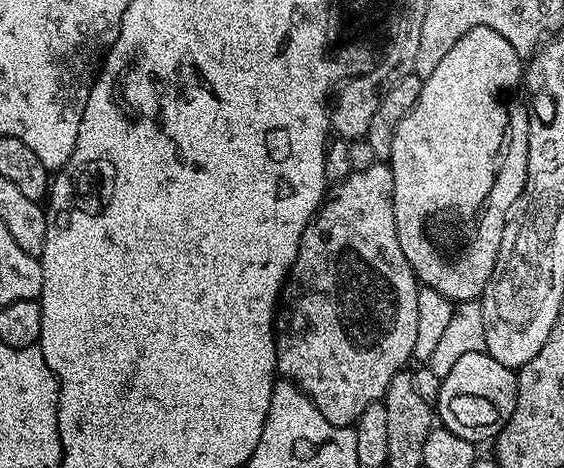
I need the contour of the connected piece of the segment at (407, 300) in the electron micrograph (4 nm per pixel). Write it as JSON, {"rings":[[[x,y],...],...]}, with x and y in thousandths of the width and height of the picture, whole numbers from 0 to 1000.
{"rings":[[[668,346],[654,355],[654,363],[621,368],[610,385],[589,391],[582,400],[573,434],[566,438],[557,462],[544,476],[541,500],[534,509],[534,526],[527,534],[527,551],[516,579],[509,583],[509,603],[495,635],[488,671],[488,754],[491,756],[491,795],[504,812],[516,812],[537,835],[553,859],[576,885],[590,910],[613,915],[628,908],[647,868],[677,857],[679,844],[695,808],[723,784],[722,767],[734,763],[734,733],[739,724],[739,650],[746,609],[736,581],[718,551],[718,534],[711,534],[711,517],[704,517],[704,474],[697,466],[697,363],[691,348]]]}

